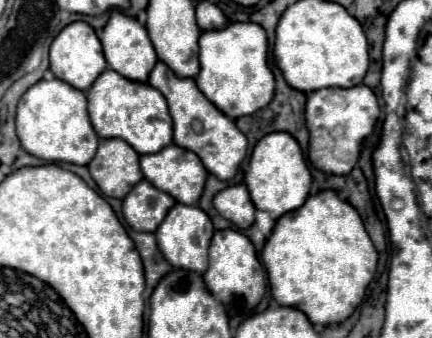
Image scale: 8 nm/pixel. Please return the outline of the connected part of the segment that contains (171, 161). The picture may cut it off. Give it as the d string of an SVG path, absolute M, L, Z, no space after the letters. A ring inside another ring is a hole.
M169 145L153 155L141 155L141 171L153 187L169 193L177 203L185 203L185 205L195 205L199 201L207 179L207 171L205 167L201 167L197 155L193 155L191 151L181 151L181 147L177 145Z

